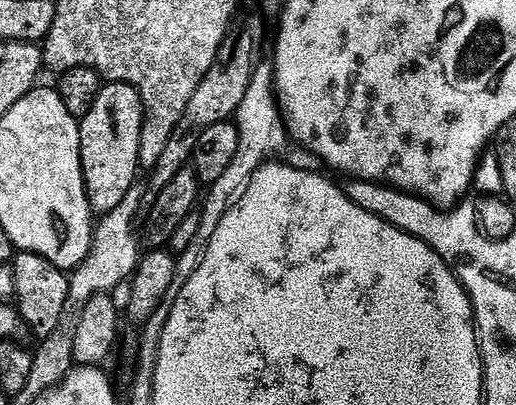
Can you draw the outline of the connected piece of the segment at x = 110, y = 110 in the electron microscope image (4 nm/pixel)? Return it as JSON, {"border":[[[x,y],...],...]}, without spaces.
{"border":[[[105,82],[101,86],[100,92],[98,93],[98,101],[94,101],[94,109],[90,109],[90,113],[86,113],[86,117],[80,120],[80,156],[82,157],[82,169],[84,170],[84,187],[88,190],[88,200],[92,206],[93,212],[96,213],[107,213],[113,211],[119,203],[129,198],[130,192],[128,190],[132,187],[132,182],[136,179],[136,171],[141,170],[140,166],[140,134],[144,128],[146,122],[146,116],[144,113],[144,106],[140,100],[139,93],[132,88],[130,85],[125,83],[110,83]]]}

